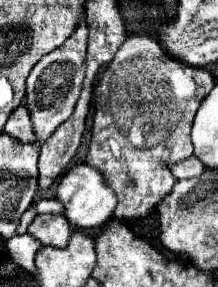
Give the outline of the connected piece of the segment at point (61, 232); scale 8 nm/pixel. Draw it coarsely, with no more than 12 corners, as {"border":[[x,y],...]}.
{"border":[[61,214],[35,216],[27,232],[45,246],[65,248],[71,226]]}

